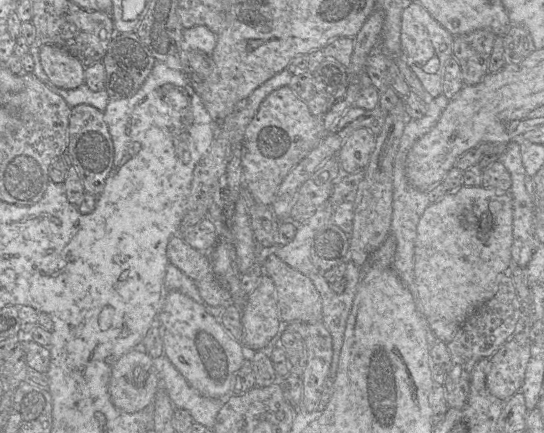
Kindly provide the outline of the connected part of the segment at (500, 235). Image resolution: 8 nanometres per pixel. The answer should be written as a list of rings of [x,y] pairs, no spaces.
[[[461,186],[455,191],[448,192],[439,201],[430,203],[422,214],[417,226],[417,238],[414,251],[414,275],[418,289],[419,298],[422,304],[422,313],[429,323],[436,337],[444,343],[453,340],[464,322],[482,304],[490,300],[498,290],[502,277],[510,271],[512,267],[512,243],[513,243],[513,206],[510,191],[496,188],[486,188],[483,186]]]

